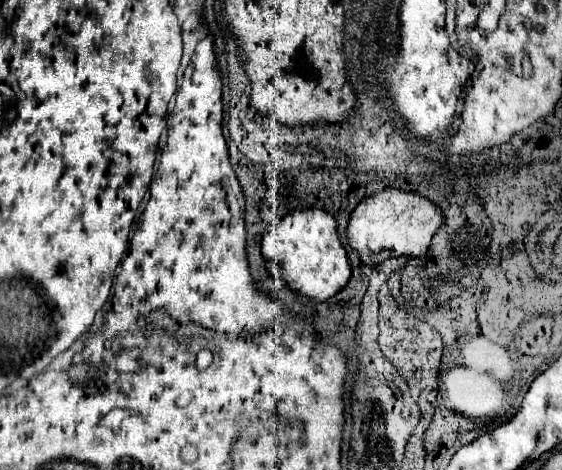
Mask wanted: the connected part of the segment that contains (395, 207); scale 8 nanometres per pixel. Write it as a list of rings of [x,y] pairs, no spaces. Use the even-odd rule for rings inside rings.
[[[384,190],[370,198],[364,198],[348,222],[348,242],[358,252],[362,264],[376,266],[382,260],[394,256],[422,256],[426,254],[430,240],[442,224],[442,212],[430,200],[418,194]]]

